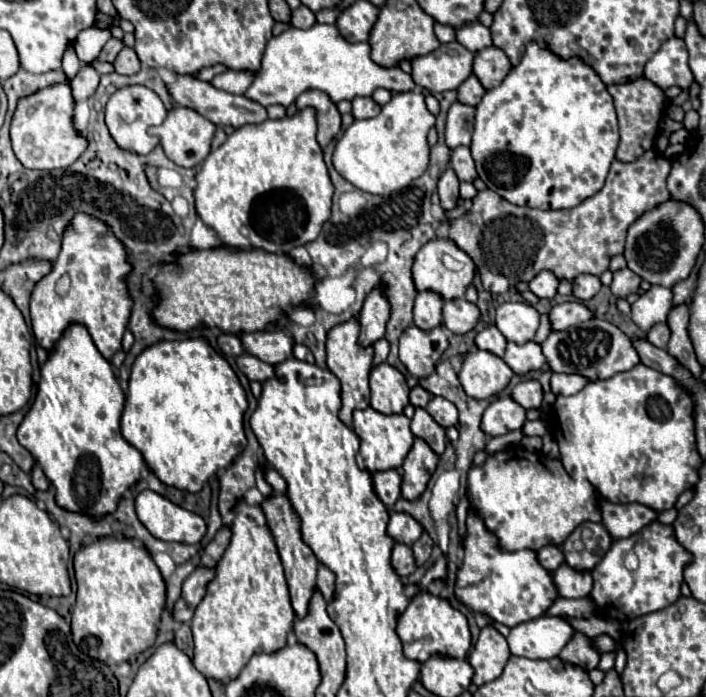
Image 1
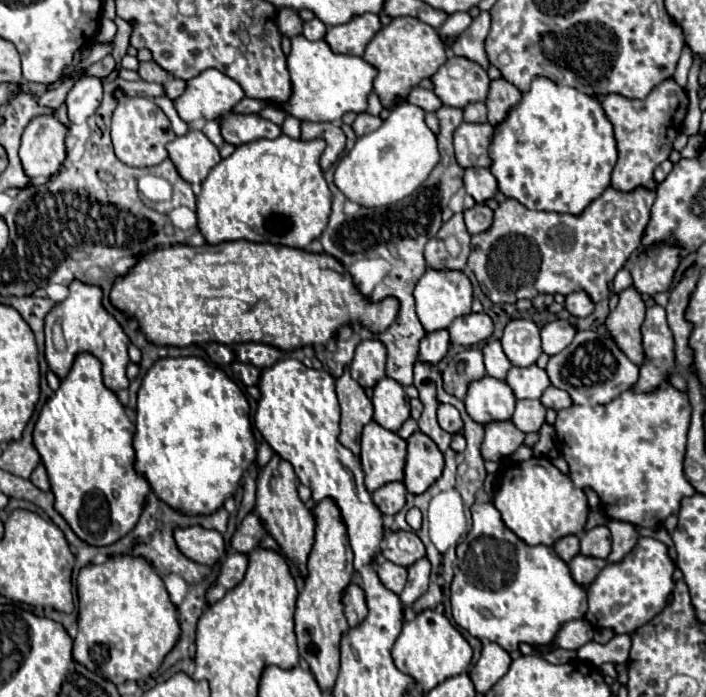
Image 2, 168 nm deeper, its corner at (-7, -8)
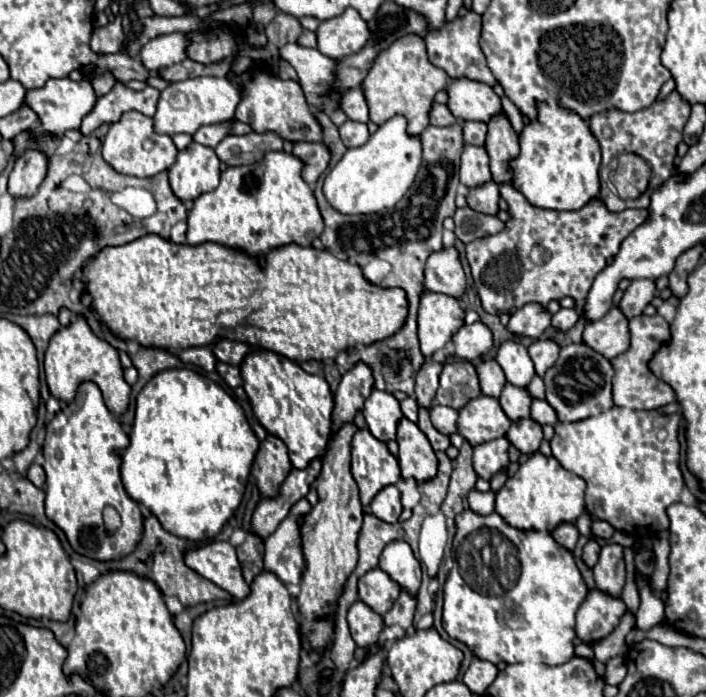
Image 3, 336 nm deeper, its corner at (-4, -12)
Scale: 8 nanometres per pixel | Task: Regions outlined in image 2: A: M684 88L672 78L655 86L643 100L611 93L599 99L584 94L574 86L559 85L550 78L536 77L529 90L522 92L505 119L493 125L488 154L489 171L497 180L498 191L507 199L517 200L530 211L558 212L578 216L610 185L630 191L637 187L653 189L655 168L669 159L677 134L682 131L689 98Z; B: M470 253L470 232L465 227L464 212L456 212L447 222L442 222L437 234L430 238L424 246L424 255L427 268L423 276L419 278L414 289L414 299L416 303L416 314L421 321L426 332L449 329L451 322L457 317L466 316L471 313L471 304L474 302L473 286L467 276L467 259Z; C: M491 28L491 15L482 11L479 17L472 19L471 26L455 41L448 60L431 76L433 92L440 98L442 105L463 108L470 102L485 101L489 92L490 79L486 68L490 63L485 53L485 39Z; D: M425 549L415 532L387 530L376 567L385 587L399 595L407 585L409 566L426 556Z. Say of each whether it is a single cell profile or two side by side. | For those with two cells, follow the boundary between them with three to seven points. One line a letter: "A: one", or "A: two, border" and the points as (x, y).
A: two, border (602, 99), (604, 113), (612, 125), (616, 140), (617, 158), (610, 175), (611, 184)
B: two, border (427, 267), (447, 267), (466, 271)
C: two, border (450, 54), (468, 57), (485, 69)
D: two, border (382, 554), (390, 561), (408, 568)

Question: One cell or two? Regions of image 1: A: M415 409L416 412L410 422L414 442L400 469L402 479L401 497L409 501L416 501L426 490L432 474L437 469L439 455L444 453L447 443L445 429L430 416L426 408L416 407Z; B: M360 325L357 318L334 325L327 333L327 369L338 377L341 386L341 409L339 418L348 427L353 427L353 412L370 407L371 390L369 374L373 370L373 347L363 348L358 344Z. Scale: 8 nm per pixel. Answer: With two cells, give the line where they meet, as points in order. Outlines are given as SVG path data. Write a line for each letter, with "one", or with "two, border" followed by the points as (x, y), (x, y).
A: two, border (414, 437), (421, 438), (438, 455)
B: one

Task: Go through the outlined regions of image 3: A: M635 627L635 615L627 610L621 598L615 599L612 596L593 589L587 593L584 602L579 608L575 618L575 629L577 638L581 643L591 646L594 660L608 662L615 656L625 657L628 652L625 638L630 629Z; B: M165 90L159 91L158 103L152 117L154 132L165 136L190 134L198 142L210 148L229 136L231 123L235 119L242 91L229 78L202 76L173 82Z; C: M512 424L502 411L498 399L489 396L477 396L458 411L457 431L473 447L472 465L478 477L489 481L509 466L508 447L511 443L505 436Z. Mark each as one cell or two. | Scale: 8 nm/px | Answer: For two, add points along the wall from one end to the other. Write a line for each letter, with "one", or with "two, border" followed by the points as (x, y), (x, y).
A: two, border (626, 608), (613, 630), (591, 647)
B: two, border (231, 122), (228, 120), (223, 123), (202, 125), (192, 135)
C: two, border (504, 437), (496, 437), (473, 447)

